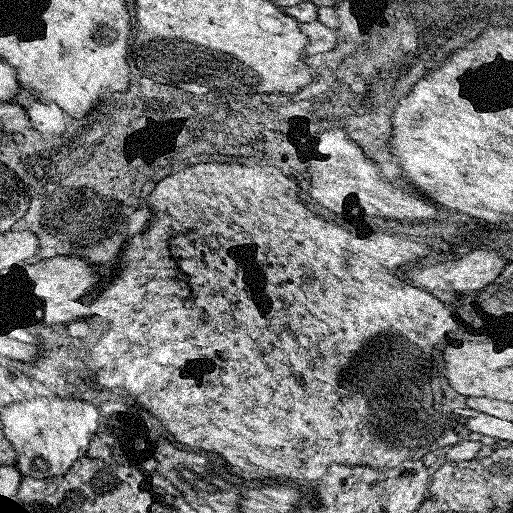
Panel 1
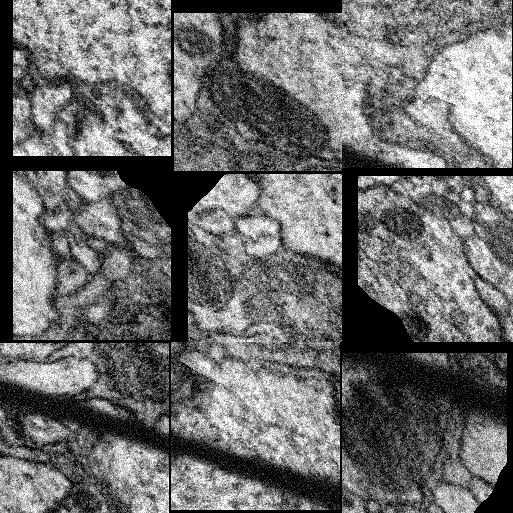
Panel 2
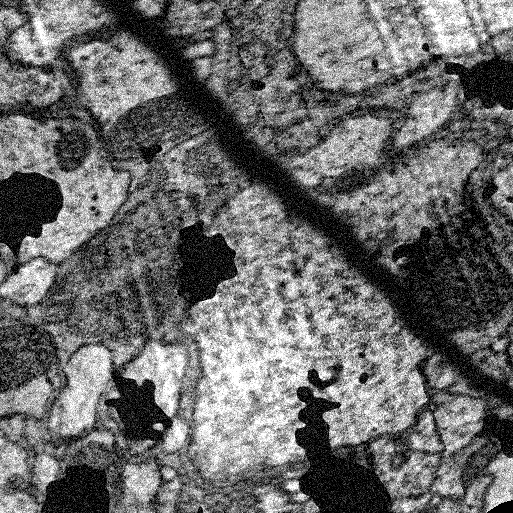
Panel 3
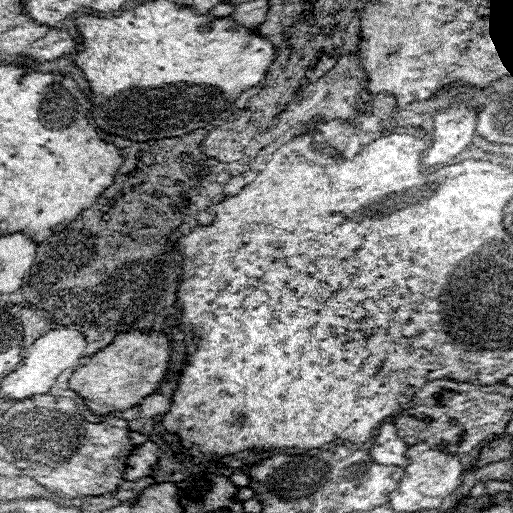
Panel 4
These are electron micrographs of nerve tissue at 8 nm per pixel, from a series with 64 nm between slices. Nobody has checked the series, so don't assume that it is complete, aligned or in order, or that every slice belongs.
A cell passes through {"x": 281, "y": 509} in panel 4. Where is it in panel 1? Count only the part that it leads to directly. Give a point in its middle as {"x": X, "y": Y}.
{"x": 207, "y": 494}

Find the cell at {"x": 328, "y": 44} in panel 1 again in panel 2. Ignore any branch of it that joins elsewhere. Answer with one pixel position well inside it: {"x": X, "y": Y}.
{"x": 72, "y": 279}

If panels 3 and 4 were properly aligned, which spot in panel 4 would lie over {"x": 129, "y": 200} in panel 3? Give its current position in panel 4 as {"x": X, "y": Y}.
{"x": 110, "y": 184}

